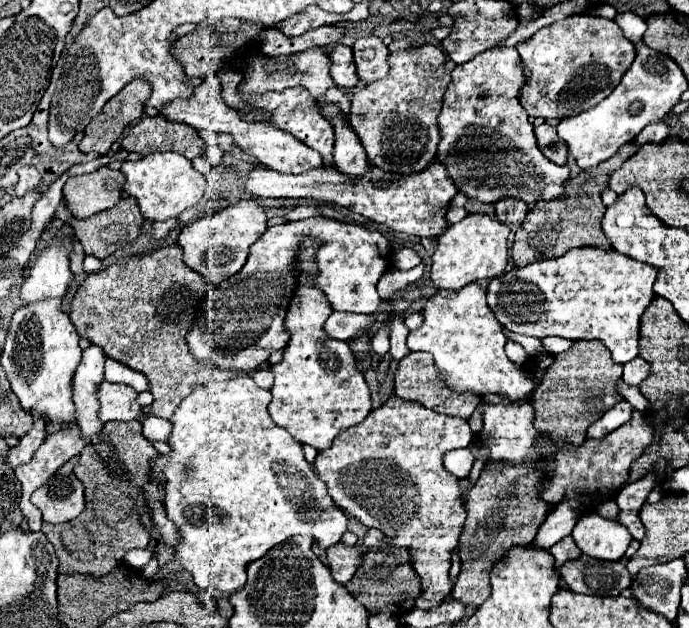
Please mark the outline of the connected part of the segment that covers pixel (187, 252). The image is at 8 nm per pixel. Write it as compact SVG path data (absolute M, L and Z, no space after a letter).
M242 199L220 213L208 215L200 221L186 225L178 235L178 245L184 249L184 263L198 271L208 283L220 285L228 277L236 275L246 259L250 245L258 241L258 237L266 231L266 215L264 209L254 199Z

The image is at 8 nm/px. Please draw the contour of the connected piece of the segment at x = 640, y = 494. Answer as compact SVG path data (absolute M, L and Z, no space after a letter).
M640 479L638 483L626 485L616 495L616 503L620 507L620 515L618 515L616 521L622 523L636 541L640 541L646 533L638 513L640 513L644 501L646 501L648 491L652 491L658 483L660 483L660 479Z

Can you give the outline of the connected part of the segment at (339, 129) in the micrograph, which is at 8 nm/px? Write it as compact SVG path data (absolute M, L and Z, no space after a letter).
M324 101L322 111L330 115L330 121L336 129L336 145L334 145L334 167L348 175L348 177L362 177L370 171L370 163L366 159L366 153L362 151L362 143L358 143L354 129L342 119L342 113L338 111L338 105Z

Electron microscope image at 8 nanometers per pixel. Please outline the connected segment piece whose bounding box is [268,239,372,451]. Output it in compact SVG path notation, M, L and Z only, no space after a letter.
M304 239L302 251L298 251L298 267L302 275L286 317L290 343L282 351L282 363L272 367L276 381L270 389L272 403L268 405L268 413L272 421L284 427L296 441L312 445L316 451L324 451L342 431L362 423L368 417L368 413L372 411L372 399L364 375L356 369L356 359L348 343L326 339L324 323L332 313L332 307L330 303L326 303L322 291L310 287L310 283L306 281L308 273L316 273L316 247L318 245L312 239Z

